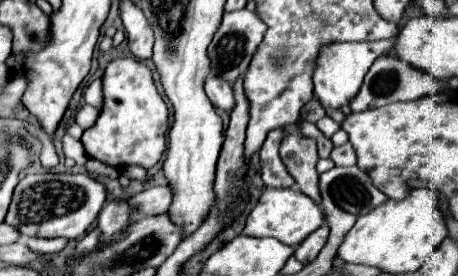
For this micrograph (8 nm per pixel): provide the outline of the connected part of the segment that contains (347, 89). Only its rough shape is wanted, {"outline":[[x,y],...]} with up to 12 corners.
{"outline":[[331,42],[319,48],[313,92],[349,104],[363,76],[395,44]]}

